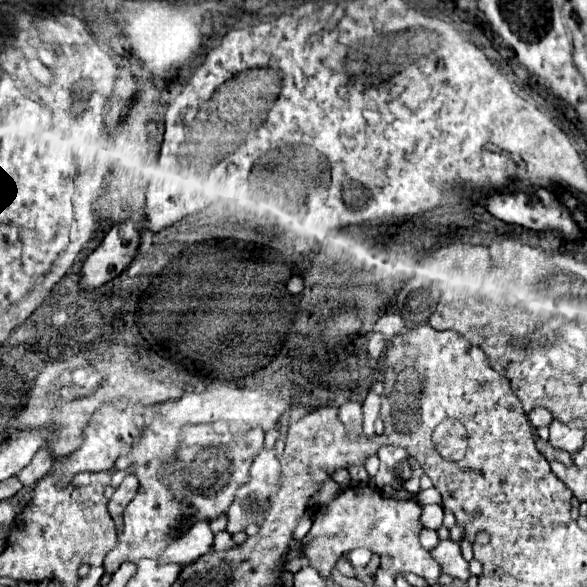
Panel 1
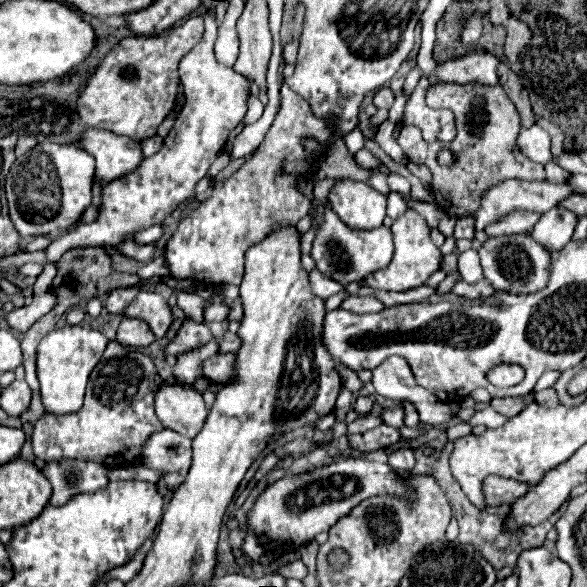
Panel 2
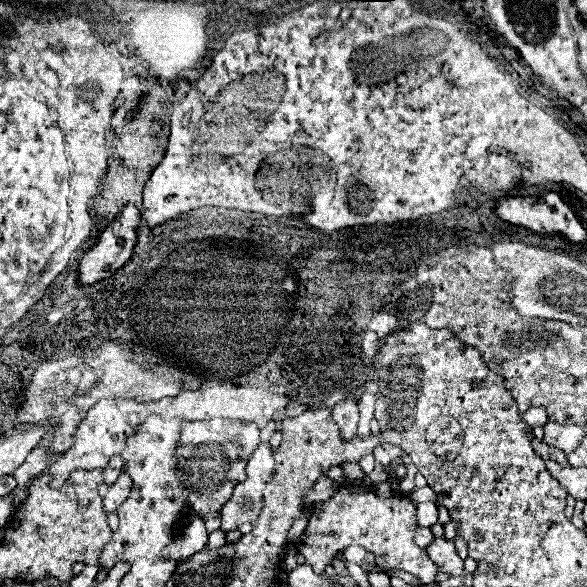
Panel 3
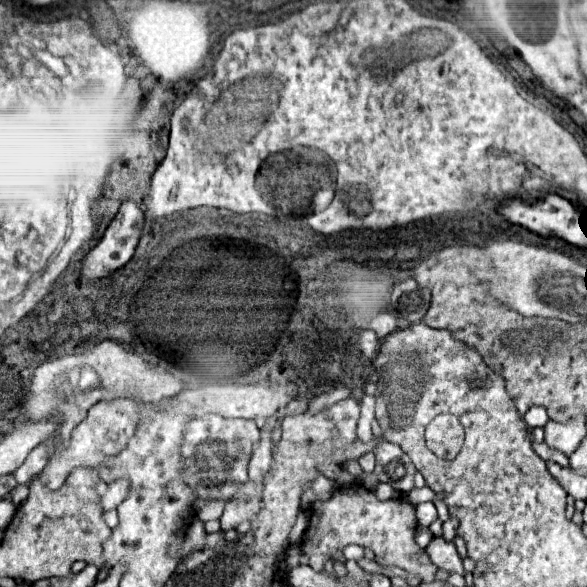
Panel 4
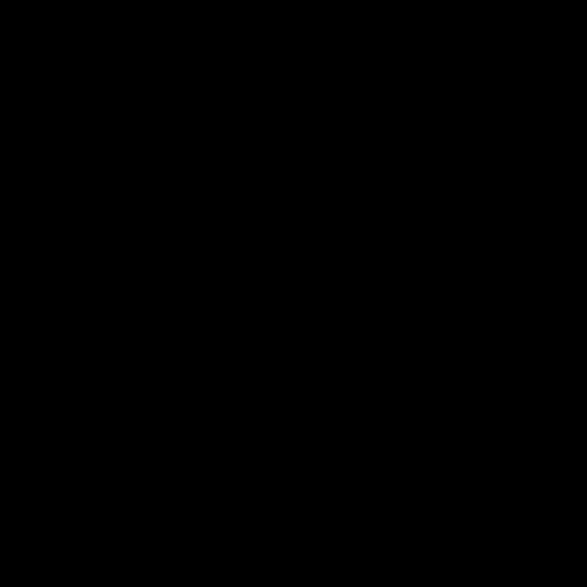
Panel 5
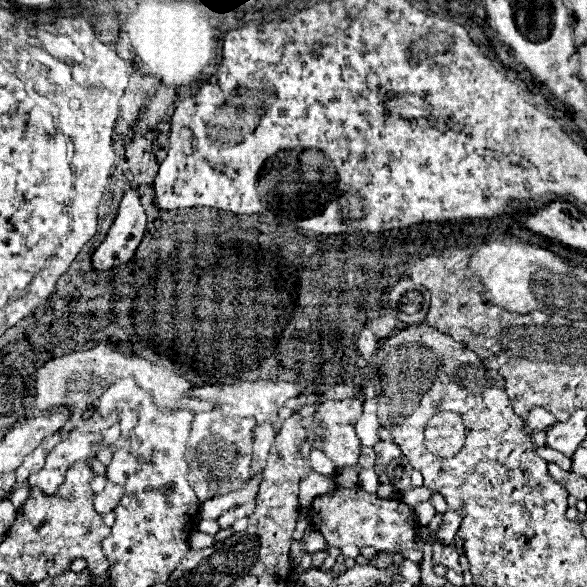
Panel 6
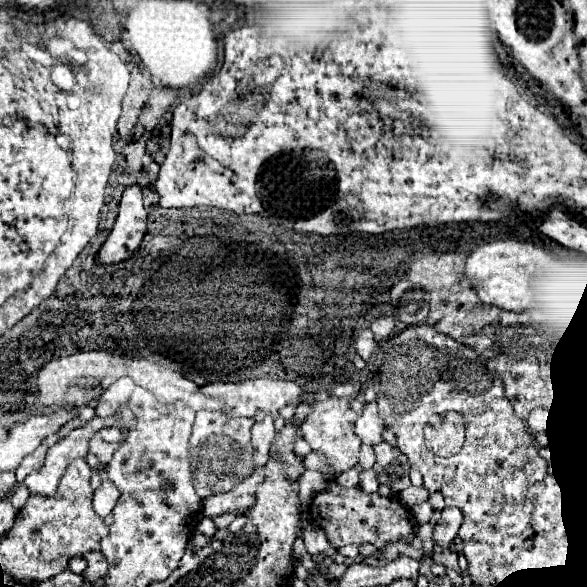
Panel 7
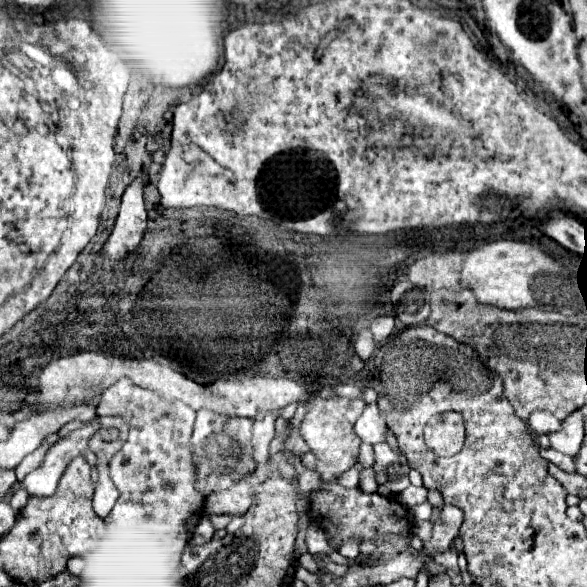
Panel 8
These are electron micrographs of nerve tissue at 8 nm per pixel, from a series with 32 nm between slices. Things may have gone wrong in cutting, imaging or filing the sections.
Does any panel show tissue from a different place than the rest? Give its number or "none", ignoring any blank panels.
2

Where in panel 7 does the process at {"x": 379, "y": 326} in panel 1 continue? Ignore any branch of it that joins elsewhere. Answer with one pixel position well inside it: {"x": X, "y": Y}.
{"x": 383, "y": 327}

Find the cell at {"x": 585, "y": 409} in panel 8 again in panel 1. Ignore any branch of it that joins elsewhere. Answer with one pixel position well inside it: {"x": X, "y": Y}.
{"x": 561, "y": 437}

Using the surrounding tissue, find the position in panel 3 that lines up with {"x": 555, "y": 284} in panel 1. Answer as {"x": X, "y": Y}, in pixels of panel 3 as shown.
{"x": 560, "y": 284}

